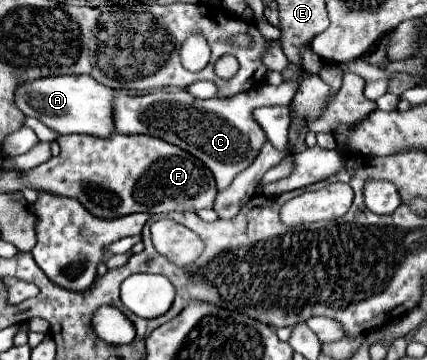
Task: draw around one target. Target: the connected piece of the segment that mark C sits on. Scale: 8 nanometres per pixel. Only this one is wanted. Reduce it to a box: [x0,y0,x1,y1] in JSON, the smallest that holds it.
[115,70,309,190]

